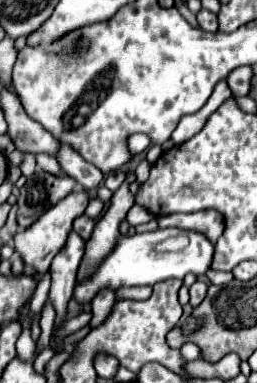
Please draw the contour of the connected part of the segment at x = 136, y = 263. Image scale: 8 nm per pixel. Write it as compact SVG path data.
M157 229L153 233L135 233L131 237L121 237L115 251L101 263L97 273L85 283L75 287L75 299L87 303L101 287L117 289L121 285L155 285L167 279L183 279L187 273L203 275L213 261L215 243L199 231L183 229Z

